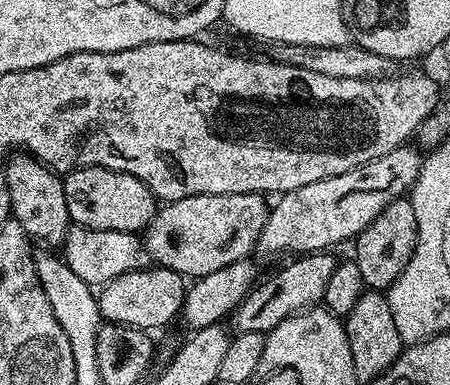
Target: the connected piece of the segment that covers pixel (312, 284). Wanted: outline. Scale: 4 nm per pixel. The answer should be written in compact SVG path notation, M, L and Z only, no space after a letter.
M306 253L294 258L292 260L294 263L287 264L282 271L275 272L270 279L262 278L236 309L236 330L268 333L288 315L298 315L300 311L320 304L325 297L327 281L331 281L331 273L338 264L338 260L332 259L331 256L332 254L329 253Z

